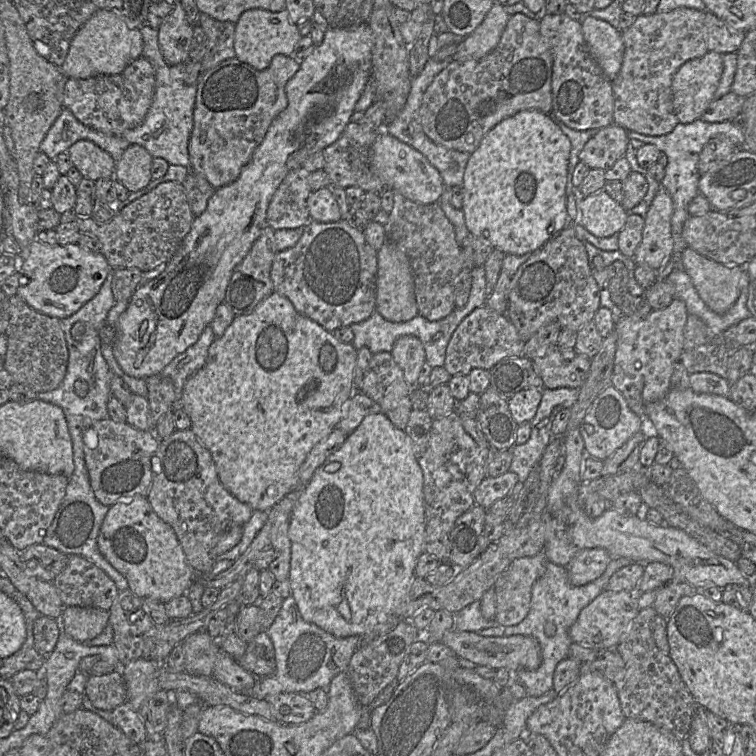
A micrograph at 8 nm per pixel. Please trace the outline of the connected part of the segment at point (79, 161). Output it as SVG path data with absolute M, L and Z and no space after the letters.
M79 140L68 150L73 165L83 178L96 182L114 178L116 161L112 156L89 140Z

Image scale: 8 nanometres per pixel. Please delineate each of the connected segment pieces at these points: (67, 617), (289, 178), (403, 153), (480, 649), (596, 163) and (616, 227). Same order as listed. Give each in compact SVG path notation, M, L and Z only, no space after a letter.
M65 606L61 618L65 632L75 641L84 643L103 632L109 624L109 616L109 610Z
M303 167L288 173L269 203L268 226L274 230L295 229L311 220L307 202L312 193L309 177L310 172Z
M380 132L373 144L371 170L381 179L385 188L397 191L410 201L420 204L437 203L444 189L448 188L439 171L423 154L387 132Z
M452 629L443 635L441 643L448 646L459 659L466 659L476 666L487 666L495 670L505 668L511 672L519 669L533 671L542 663L540 645L536 639L529 636L483 637L476 632Z
M611 124L596 131L584 145L579 159L590 169L606 171L625 156L628 144L628 131Z
M605 190L585 197L578 204L578 223L599 238L617 235L623 229L628 214Z

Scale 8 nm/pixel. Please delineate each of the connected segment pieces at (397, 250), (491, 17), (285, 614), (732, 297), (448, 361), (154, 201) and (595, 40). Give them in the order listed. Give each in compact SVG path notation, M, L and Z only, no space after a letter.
M387 240L377 251L375 310L390 322L407 322L418 315L410 260L399 246Z
M495 2L482 23L468 36L461 39L453 60L480 59L490 53L499 43L510 15L504 5Z
M292 595L283 600L280 612L266 633L274 647L276 669L271 676L256 679L249 693L252 697L262 700L279 693L308 694L317 688L327 690L336 675L347 671L354 652L359 648L361 638L335 637L317 625L306 622Z
M687 247L679 257L679 266L685 270L703 302L715 313L726 313L740 294L740 279L746 266L729 266L718 263Z
M484 305L467 315L453 332L443 367L451 376L468 376L475 368L490 370L502 359L523 355L524 345L525 342L508 317Z
M168 181L122 208L108 223L75 213L62 215L62 222L72 220L81 233L91 233L97 237L101 243L100 252L105 256L111 270L138 268L147 272L168 264L189 233L195 218L184 186Z
M591 16L583 17L580 22L590 54L607 78L613 80L621 69L624 56L622 32Z

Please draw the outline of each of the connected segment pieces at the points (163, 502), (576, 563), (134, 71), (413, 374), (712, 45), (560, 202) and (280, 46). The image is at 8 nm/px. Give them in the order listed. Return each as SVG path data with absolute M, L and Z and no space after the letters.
M176 429L169 437L159 440L160 446L151 460L152 483L147 498L155 513L174 529L186 559L197 575L208 575L216 563L213 548L221 535L233 525L245 526L253 509L236 499L222 485L211 453L191 429Z
M603 548L578 552L567 567L569 583L583 586L594 581L605 572L611 561L612 557Z
M141 56L118 75L68 79L63 107L70 110L85 126L107 135L119 135L143 122L153 102L155 89L155 69L144 56Z
M412 335L401 336L395 341L391 355L402 369L406 382L412 387L419 387L418 377L425 364L425 349L422 342Z
M711 12L706 13L703 37L708 51L719 54L736 53L745 37L746 32L730 27Z
M522 110L494 126L470 154L464 172L462 211L471 234L487 238L505 255L531 254L543 247L569 224L566 208L567 171L571 142L548 114Z
M259 8L246 10L235 23L235 57L254 69L262 71L268 68L275 55L291 56L301 38L297 24L291 22L286 9L279 12Z

